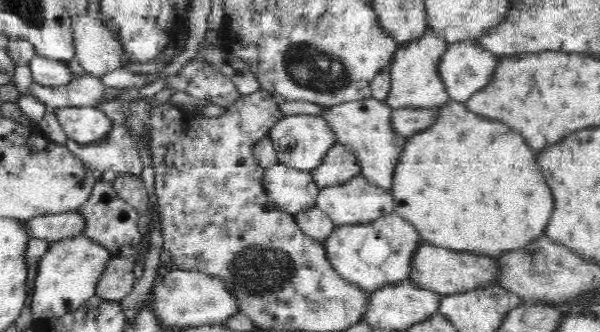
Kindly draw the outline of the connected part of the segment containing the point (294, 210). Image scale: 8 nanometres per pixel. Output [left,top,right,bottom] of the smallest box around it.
[264,163,320,215]

